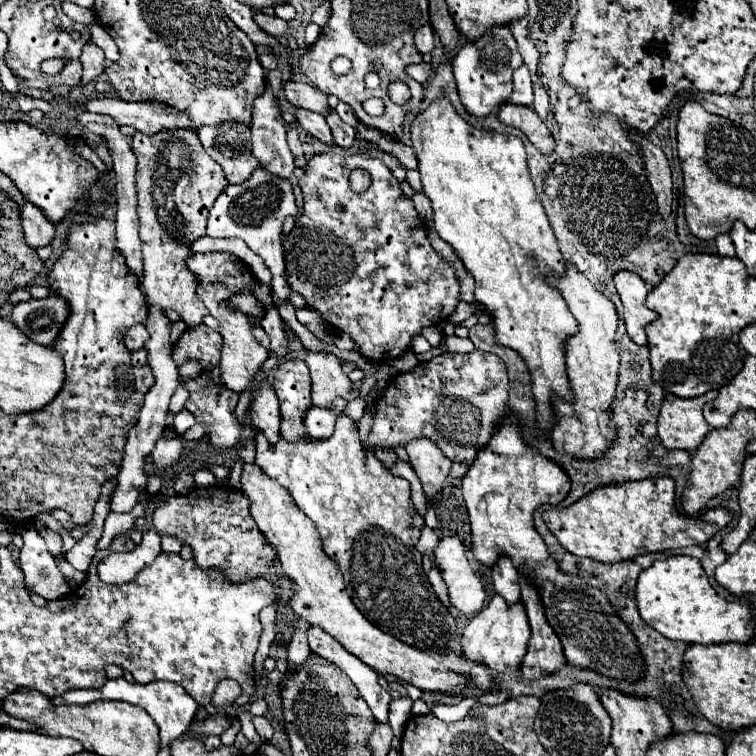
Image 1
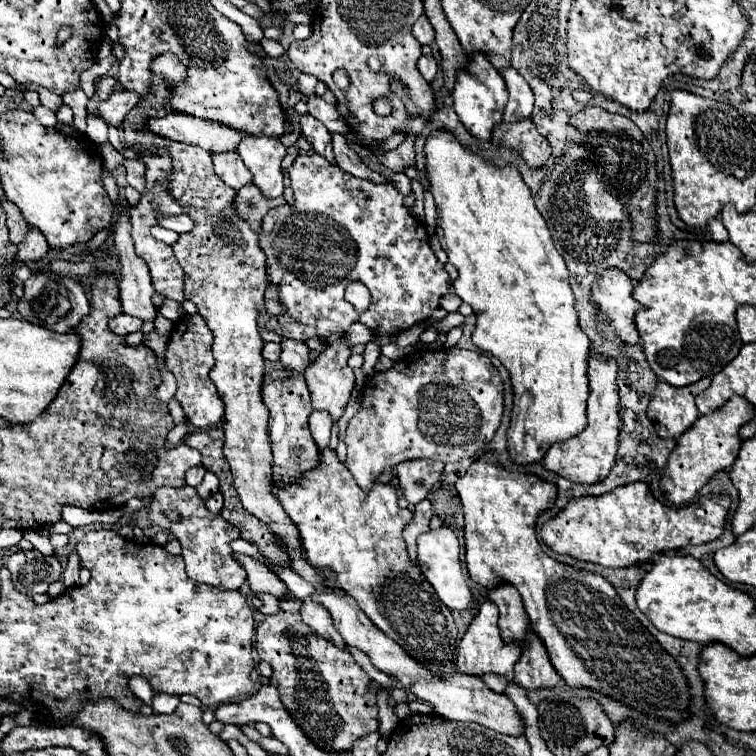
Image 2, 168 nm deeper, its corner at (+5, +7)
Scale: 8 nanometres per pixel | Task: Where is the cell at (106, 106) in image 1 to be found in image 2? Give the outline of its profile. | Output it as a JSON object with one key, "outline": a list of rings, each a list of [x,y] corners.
{"outline":[[[167,114],[163,118],[151,118],[147,128],[153,134],[165,136],[169,140],[199,146],[209,154],[237,150],[237,144],[247,136],[245,132],[241,134],[235,128],[227,128],[225,124],[193,118],[189,114]]]}

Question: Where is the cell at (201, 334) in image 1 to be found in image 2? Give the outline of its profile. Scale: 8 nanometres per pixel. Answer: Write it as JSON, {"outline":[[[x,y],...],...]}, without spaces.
{"outline":[[[185,314],[173,328],[171,332],[171,340],[167,344],[167,356],[165,356],[165,364],[167,368],[173,372],[173,376],[177,378],[177,394],[175,398],[179,400],[179,404],[183,406],[189,424],[193,424],[195,428],[211,428],[215,426],[225,412],[225,406],[217,394],[215,384],[209,378],[209,372],[215,364],[213,354],[211,354],[211,344],[213,344],[213,336],[211,330],[207,328],[205,320],[199,314]]]}

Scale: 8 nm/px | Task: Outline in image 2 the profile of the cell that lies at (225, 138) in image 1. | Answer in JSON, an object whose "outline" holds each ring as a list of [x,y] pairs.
{"outline":[[[237,152],[215,154],[213,156],[213,170],[233,190],[243,188],[245,184],[251,184],[251,180],[253,180],[251,172],[245,168],[245,164]]]}

